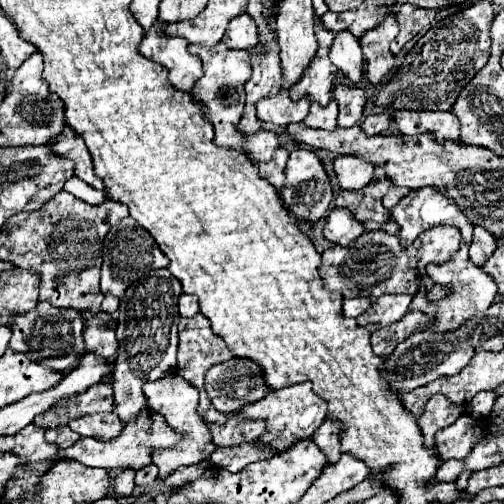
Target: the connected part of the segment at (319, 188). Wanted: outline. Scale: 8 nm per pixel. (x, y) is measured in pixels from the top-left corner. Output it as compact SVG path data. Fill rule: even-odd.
M296 149L290 153L290 159L284 167L284 185L282 185L282 201L284 205L288 207L290 213L294 213L298 219L304 219L308 223L318 223L324 213L328 211L330 207L330 201L332 201L332 187L330 187L330 179L320 163L320 159L308 151L308 149Z

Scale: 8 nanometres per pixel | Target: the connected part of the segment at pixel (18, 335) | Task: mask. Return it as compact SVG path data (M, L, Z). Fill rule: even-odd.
M40 301L32 311L16 315L8 325L12 329L10 349L28 355L34 363L40 363L44 367L56 367L58 371L64 371L84 355L84 339L82 339L84 321L80 319L78 311L60 309Z

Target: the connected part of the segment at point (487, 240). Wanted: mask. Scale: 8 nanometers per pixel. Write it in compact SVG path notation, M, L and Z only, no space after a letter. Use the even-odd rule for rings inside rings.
M474 227L474 239L470 245L470 259L482 267L488 257L494 253L496 249L496 239L492 235L488 235L488 229L484 227Z

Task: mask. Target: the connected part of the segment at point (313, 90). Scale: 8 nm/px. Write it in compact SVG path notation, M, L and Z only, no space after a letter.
M316 27L316 35L318 35L316 59L312 59L312 67L308 67L308 73L304 73L304 79L300 79L300 83L296 83L296 87L292 87L290 99L298 101L306 95L312 101L320 103L322 107L326 107L330 103L332 83L338 77L336 65L332 65L332 61L328 57L328 51L332 47L336 33L326 31L322 27Z

